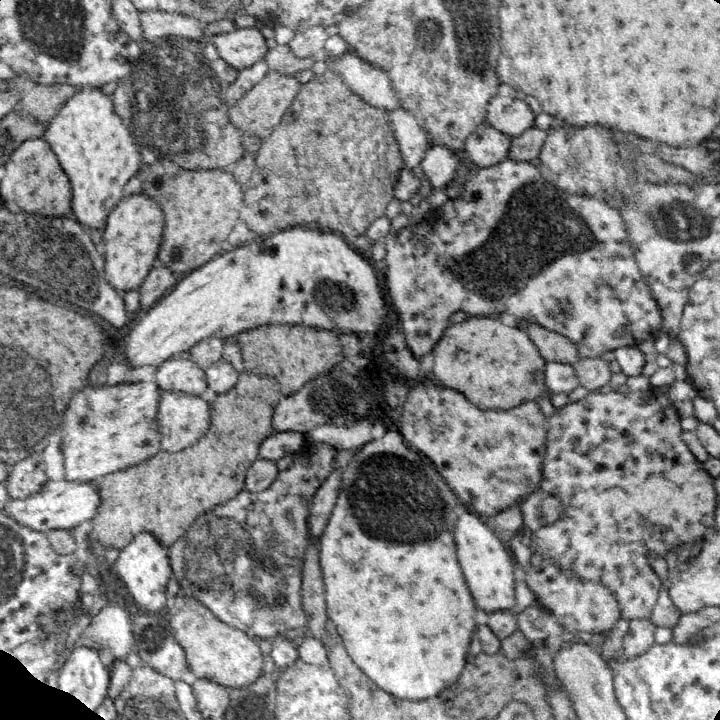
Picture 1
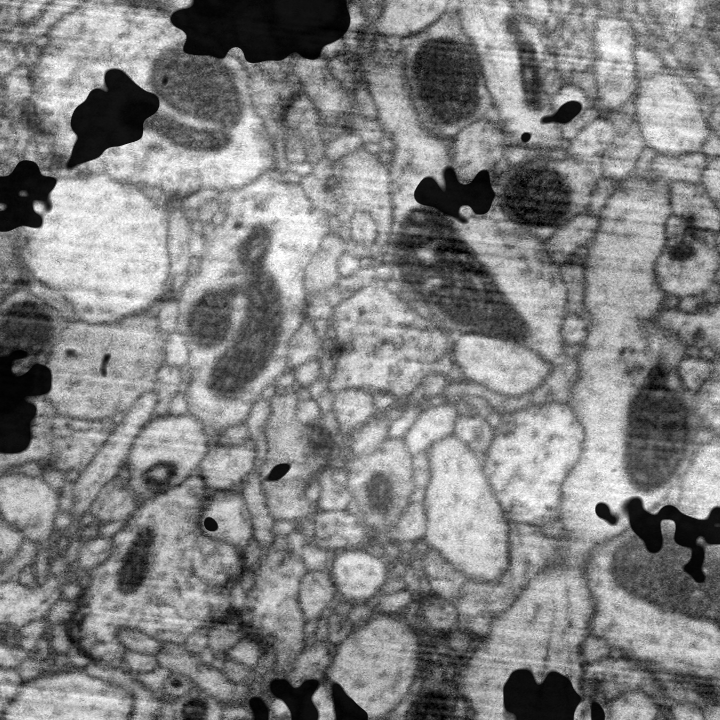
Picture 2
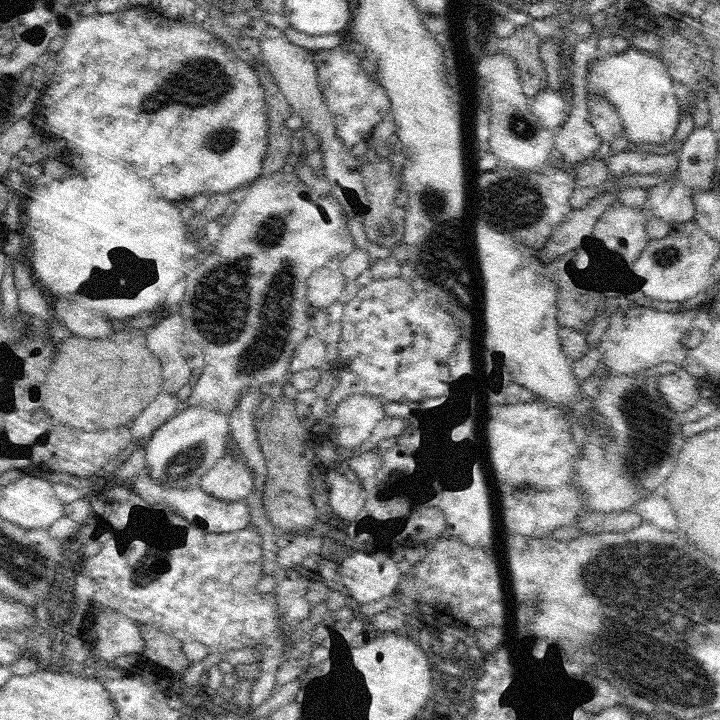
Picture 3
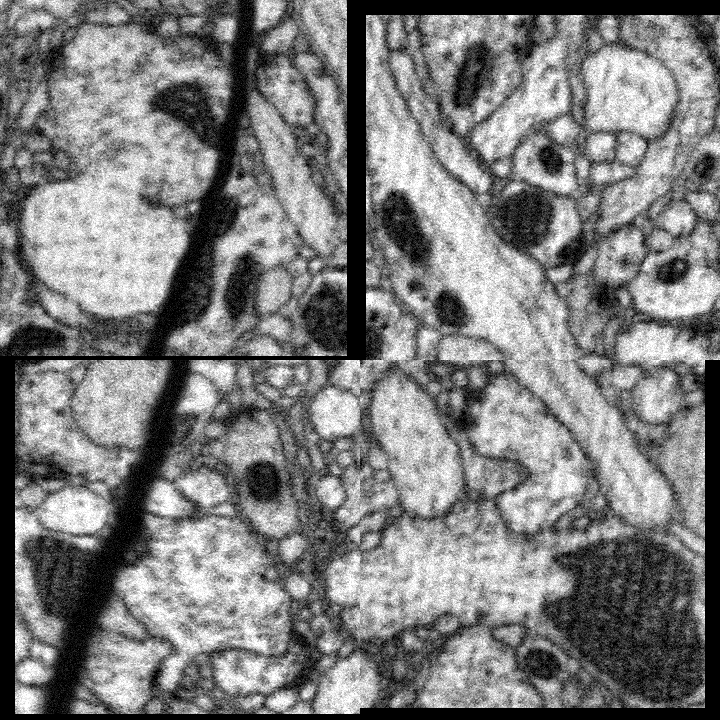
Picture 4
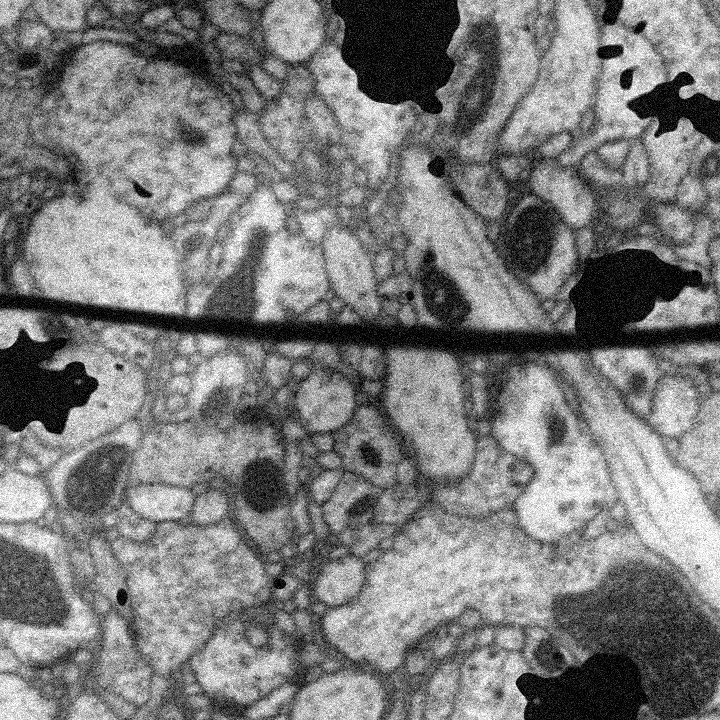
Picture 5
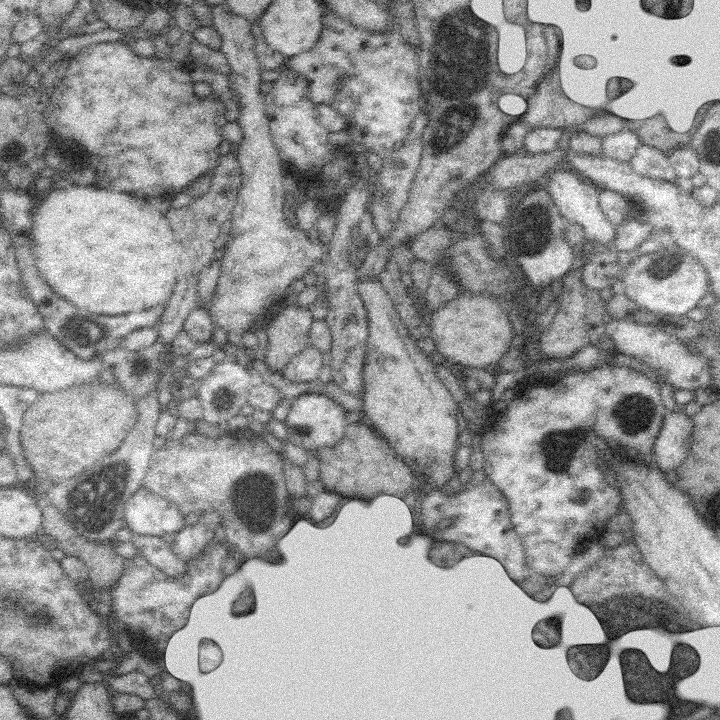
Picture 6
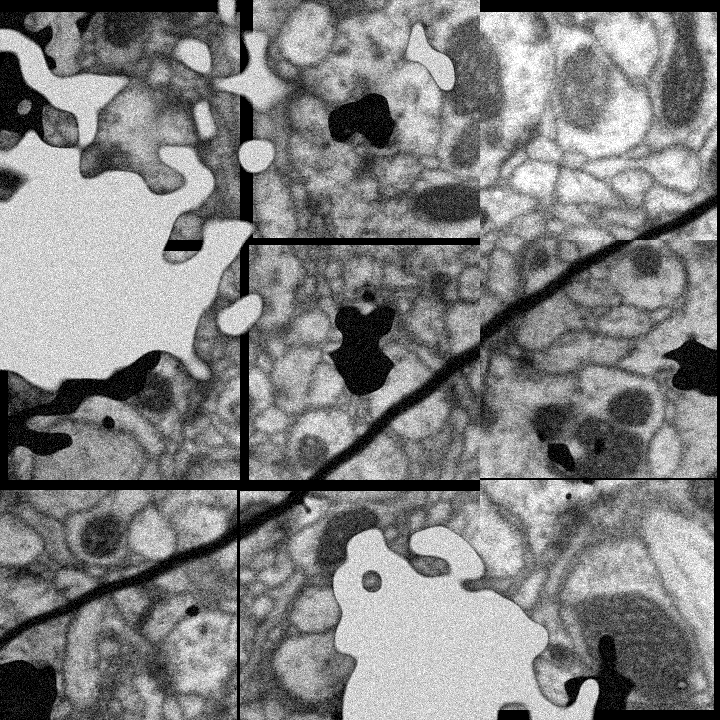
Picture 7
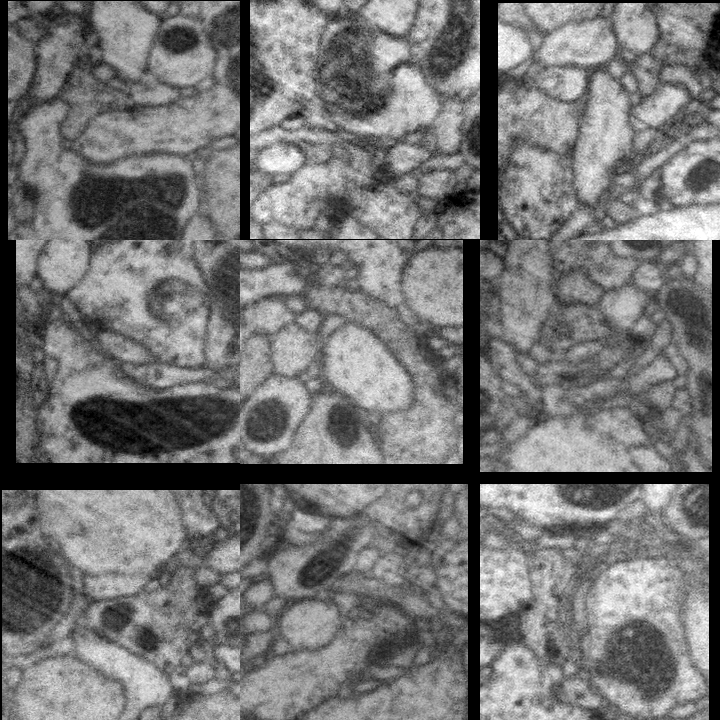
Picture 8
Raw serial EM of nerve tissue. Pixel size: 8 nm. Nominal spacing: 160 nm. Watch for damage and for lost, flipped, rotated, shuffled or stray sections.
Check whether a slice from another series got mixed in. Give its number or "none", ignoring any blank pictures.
1

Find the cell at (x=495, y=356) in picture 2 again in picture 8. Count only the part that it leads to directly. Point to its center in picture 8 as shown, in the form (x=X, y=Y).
(x=445, y=286)

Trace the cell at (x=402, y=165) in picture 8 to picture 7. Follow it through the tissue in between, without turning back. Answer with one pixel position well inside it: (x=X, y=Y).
(x=631, y=185)

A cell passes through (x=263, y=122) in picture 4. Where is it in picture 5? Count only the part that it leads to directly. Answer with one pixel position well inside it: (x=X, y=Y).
(x=350, y=271)

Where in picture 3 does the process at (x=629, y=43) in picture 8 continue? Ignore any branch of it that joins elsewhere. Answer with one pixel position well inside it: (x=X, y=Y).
(x=212, y=516)

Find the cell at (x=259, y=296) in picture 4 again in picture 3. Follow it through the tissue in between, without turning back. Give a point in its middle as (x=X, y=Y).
(x=326, y=286)

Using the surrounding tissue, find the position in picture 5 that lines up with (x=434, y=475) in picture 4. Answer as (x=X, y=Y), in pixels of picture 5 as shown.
(x=460, y=468)

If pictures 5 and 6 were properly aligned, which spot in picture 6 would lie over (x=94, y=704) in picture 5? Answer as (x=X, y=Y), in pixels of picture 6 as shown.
(x=94, y=711)

